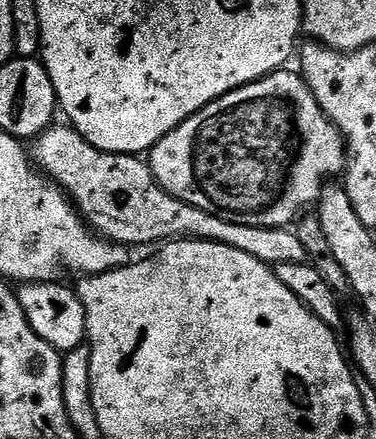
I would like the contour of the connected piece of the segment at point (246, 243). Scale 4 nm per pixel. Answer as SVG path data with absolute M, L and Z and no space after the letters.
M52 124L36 137L30 146L29 157L38 172L63 190L79 216L98 236L125 247L172 239L221 242L272 267L281 263L302 265L307 261L298 234L291 233L288 228L249 227L211 216L160 188L150 166L142 158L134 154L102 152L70 124L62 124Z

